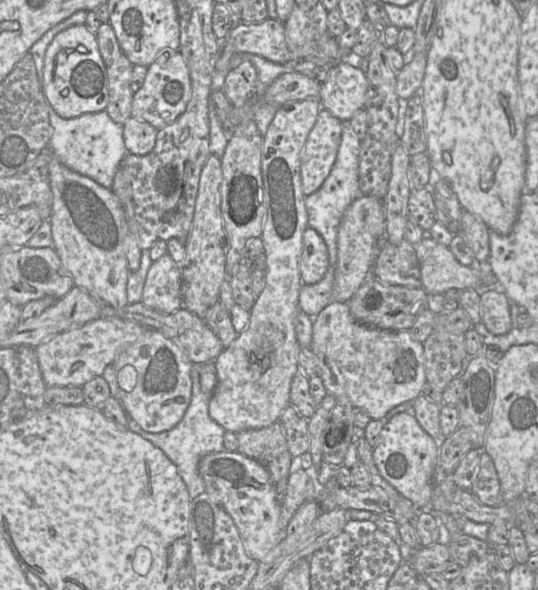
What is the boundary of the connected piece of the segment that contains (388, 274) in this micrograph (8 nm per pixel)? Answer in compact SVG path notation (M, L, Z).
M405 239L398 245L387 242L381 248L371 274L384 284L409 288L422 287L415 247Z

